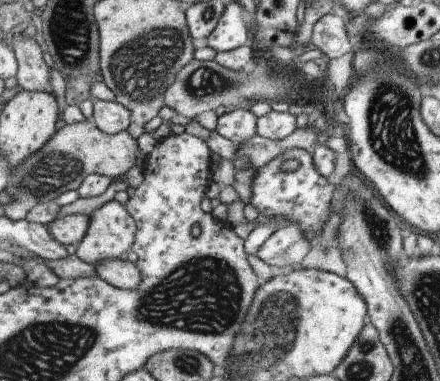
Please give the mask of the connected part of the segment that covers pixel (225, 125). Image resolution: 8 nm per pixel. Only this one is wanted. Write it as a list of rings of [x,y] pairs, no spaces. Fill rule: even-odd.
[[[245,107],[234,108],[217,117],[214,130],[231,143],[239,144],[256,134],[256,121],[255,115]]]

